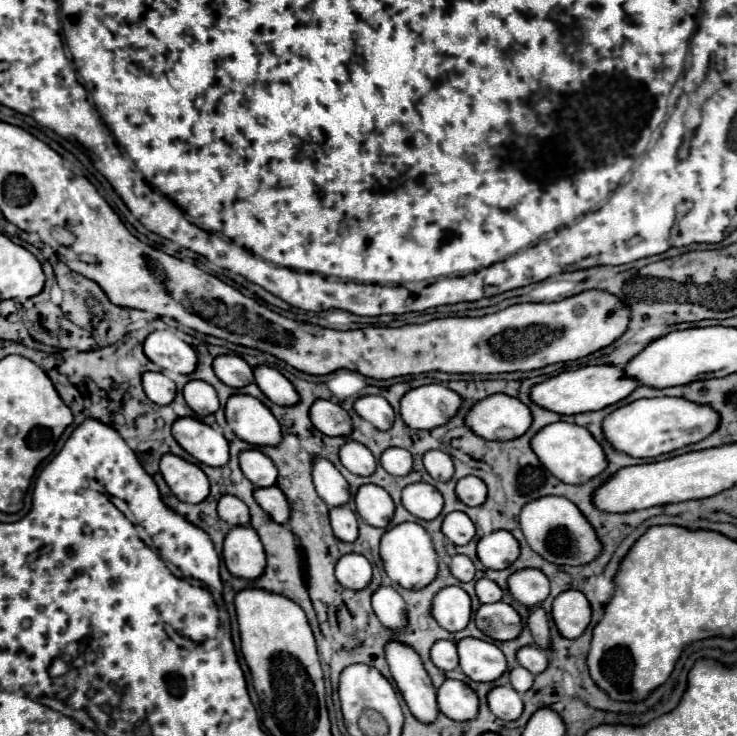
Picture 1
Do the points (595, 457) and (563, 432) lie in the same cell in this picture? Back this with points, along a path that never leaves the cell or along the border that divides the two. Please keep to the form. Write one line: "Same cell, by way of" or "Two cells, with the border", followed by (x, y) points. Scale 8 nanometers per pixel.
Same cell, by way of (576, 452)

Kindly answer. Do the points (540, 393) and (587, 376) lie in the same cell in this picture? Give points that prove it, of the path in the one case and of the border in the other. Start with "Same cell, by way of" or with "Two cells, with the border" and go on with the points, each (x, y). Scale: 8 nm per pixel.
Same cell, by way of (563, 381)

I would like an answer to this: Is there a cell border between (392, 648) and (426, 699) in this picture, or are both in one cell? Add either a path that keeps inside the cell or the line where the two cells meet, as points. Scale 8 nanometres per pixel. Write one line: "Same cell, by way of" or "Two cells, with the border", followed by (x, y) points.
Same cell, by way of (405, 679)

